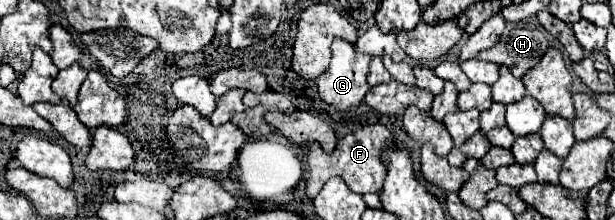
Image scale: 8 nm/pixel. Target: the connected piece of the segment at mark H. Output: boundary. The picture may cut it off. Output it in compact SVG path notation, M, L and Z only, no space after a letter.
M531 18L529 24L507 22L499 42L493 48L483 50L477 58L483 62L507 66L515 78L521 78L539 62L547 48L549 42L545 38L545 30L537 22L537 18Z

